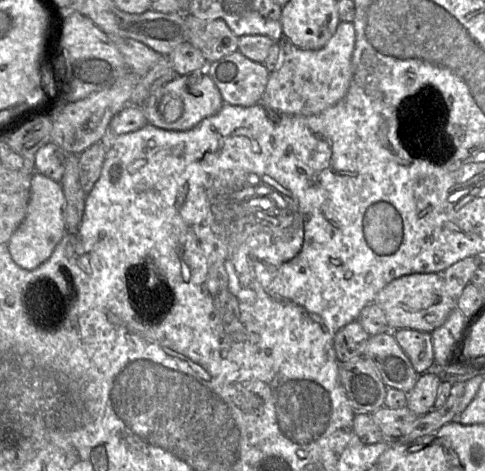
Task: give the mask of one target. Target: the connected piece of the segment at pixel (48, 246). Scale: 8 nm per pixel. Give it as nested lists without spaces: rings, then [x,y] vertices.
[[[34,172],[31,178],[27,214],[8,242],[11,257],[20,268],[35,270],[50,258],[65,235],[64,205],[65,196],[61,184]]]

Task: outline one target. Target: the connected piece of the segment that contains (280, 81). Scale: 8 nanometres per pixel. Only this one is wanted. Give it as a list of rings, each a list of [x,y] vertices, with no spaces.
[[[340,21],[336,32],[319,50],[304,50],[296,47],[288,38],[279,41],[281,62],[279,67],[270,73],[261,103],[282,115],[312,116],[334,106],[346,96],[353,78],[352,55],[355,47],[356,33],[352,22]]]

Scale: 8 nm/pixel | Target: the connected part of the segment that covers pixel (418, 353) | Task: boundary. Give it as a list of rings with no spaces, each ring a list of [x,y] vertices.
[[[409,328],[391,330],[391,332],[419,375],[434,365],[431,333]]]

